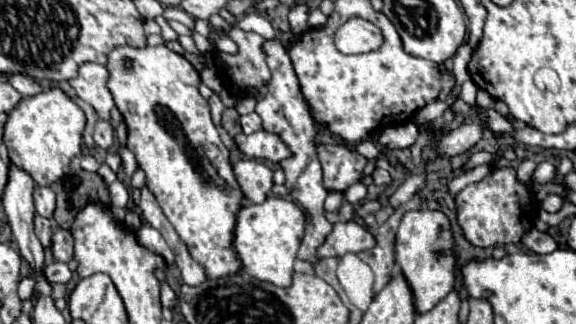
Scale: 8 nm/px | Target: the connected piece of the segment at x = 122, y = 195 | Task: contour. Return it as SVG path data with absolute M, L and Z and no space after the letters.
M120 180L108 184L108 192L112 196L112 206L118 206L118 208L126 208L128 206L130 194L128 194L128 188Z

